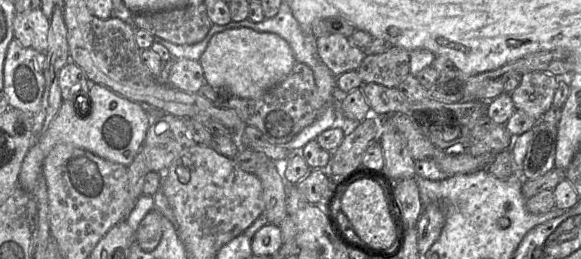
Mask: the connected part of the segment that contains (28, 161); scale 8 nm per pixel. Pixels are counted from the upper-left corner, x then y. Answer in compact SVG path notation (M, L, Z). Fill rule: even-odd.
M90 83L86 99L89 100L90 108L87 115L80 112L79 106L75 104L77 100L63 100L44 136L28 150L19 173L19 187L29 194L34 192L45 157L57 144L72 144L100 158L125 166L133 161L142 148L150 126L150 117L141 104L130 101L98 83Z

